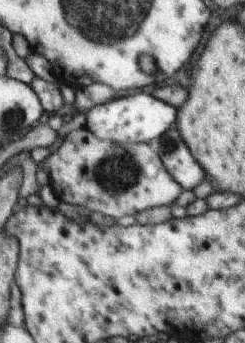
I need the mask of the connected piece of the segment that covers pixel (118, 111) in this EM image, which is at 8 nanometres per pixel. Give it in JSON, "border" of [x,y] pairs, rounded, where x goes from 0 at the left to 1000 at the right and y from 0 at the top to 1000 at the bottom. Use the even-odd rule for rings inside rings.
{"border":[[[559,268],[388,306],[351,329],[343,370],[404,408],[453,408],[469,420],[612,417],[620,405],[665,397],[722,350],[722,321],[633,280],[592,268]]]}

